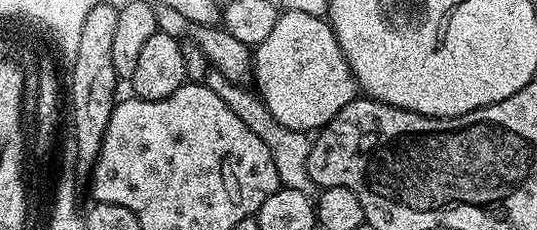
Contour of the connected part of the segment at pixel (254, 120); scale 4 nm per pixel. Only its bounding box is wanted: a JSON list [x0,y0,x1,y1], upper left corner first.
[203,70,314,193]

